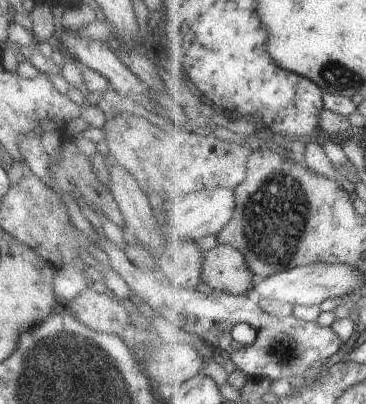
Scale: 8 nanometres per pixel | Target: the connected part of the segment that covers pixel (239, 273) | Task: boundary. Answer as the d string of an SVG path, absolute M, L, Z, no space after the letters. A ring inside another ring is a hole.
M218 244L203 251L203 288L236 296L249 295L258 279L239 248Z

